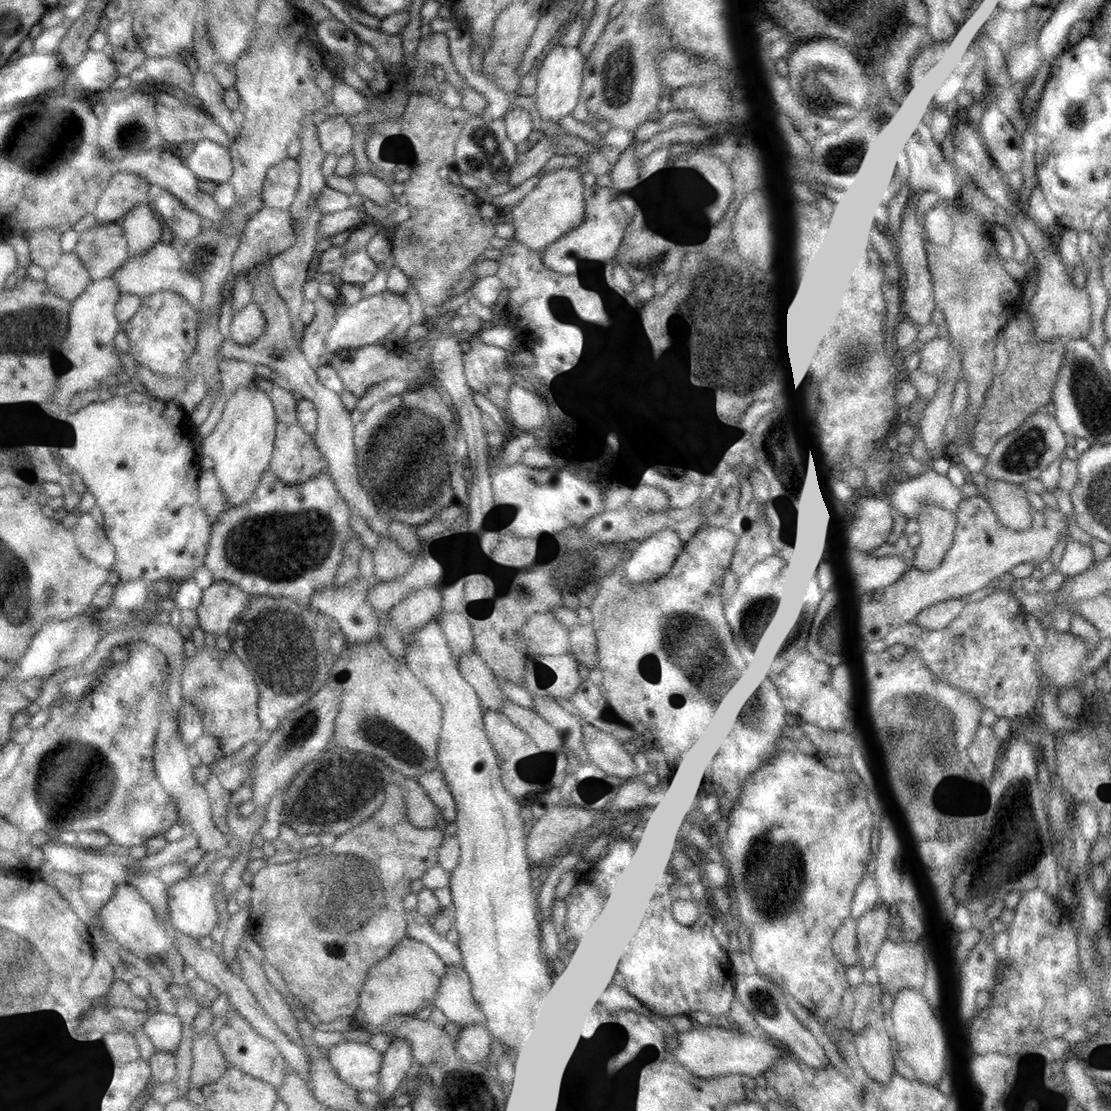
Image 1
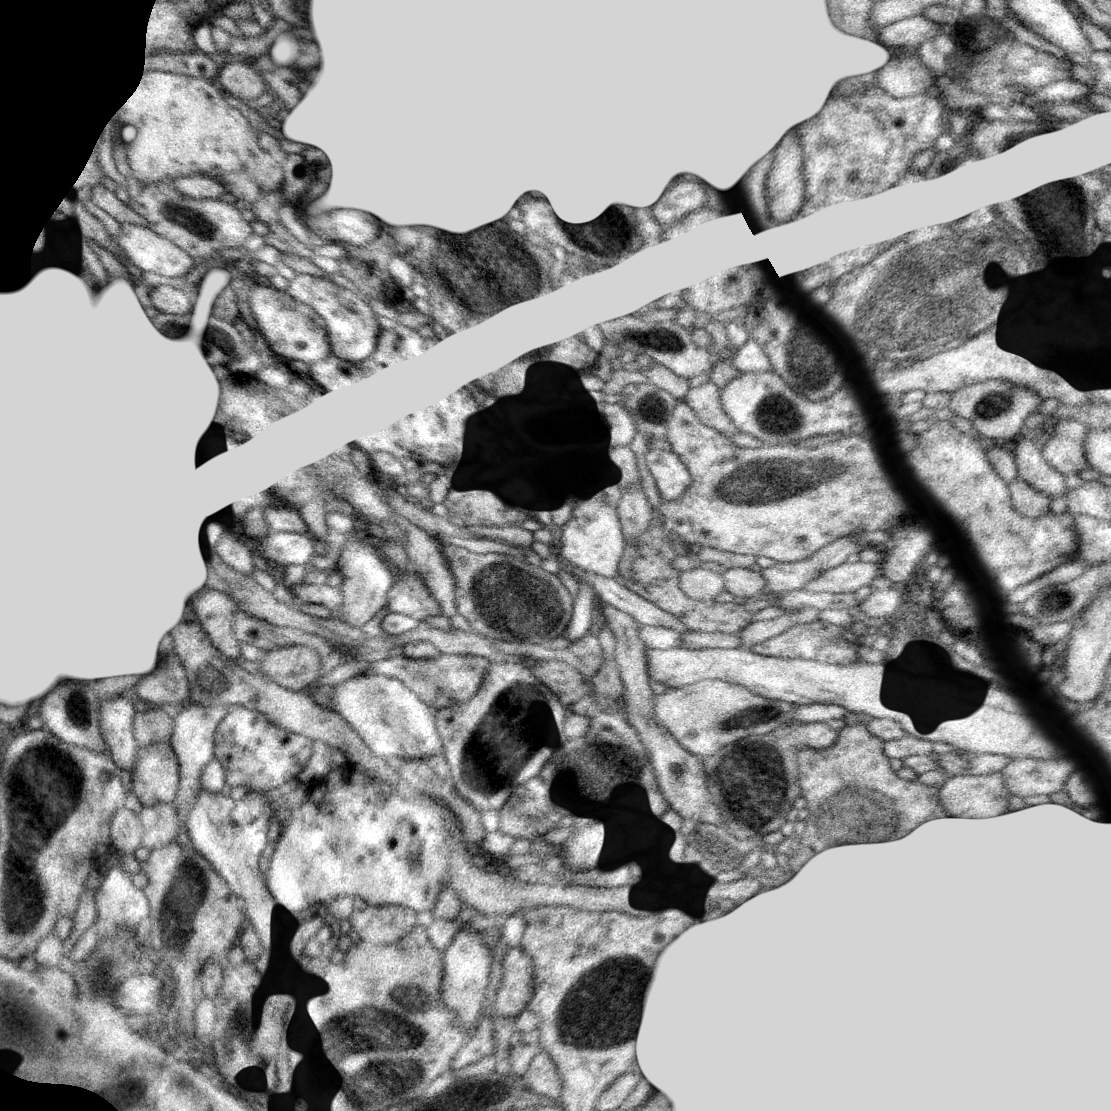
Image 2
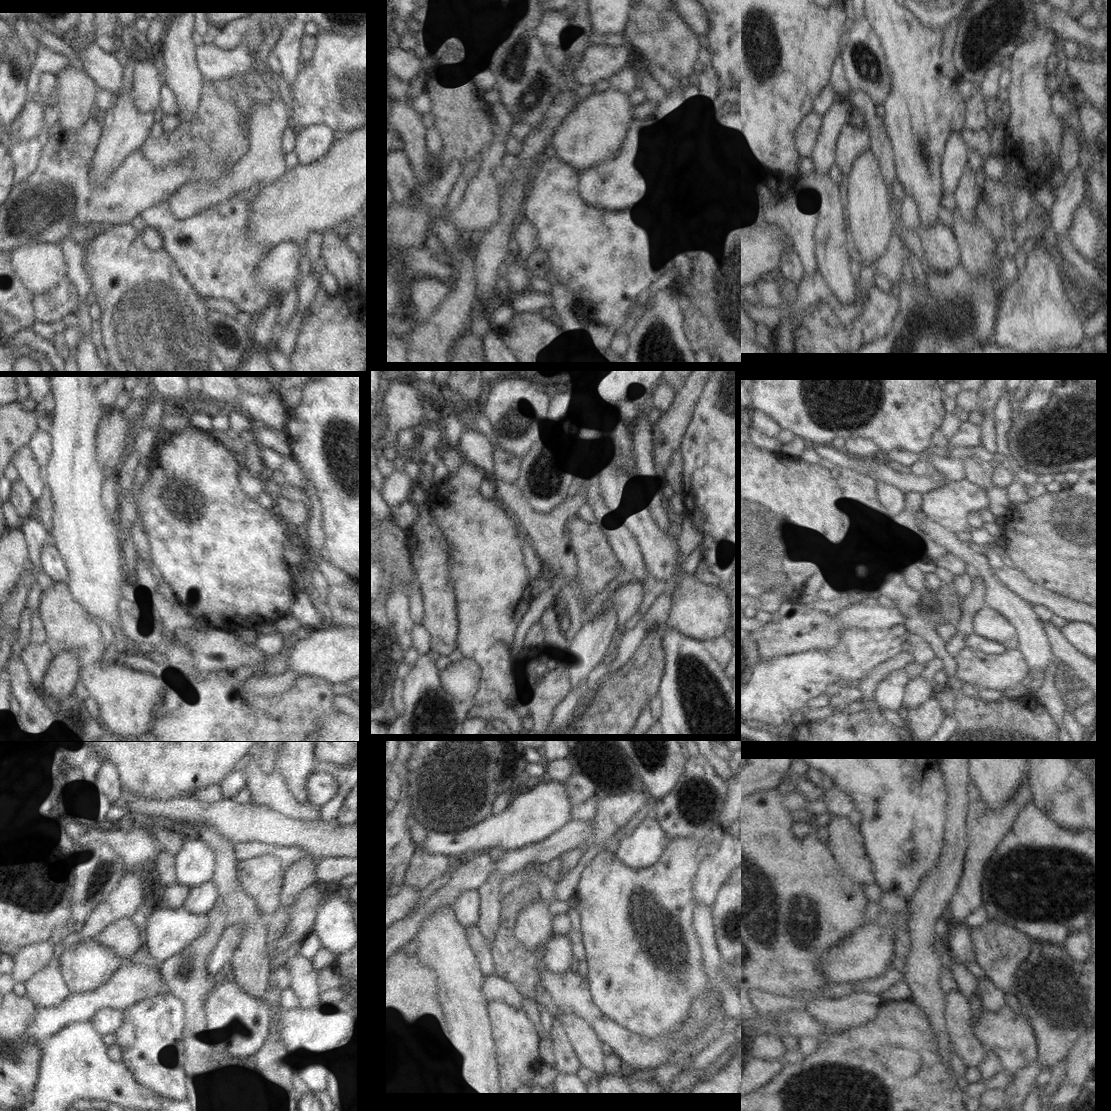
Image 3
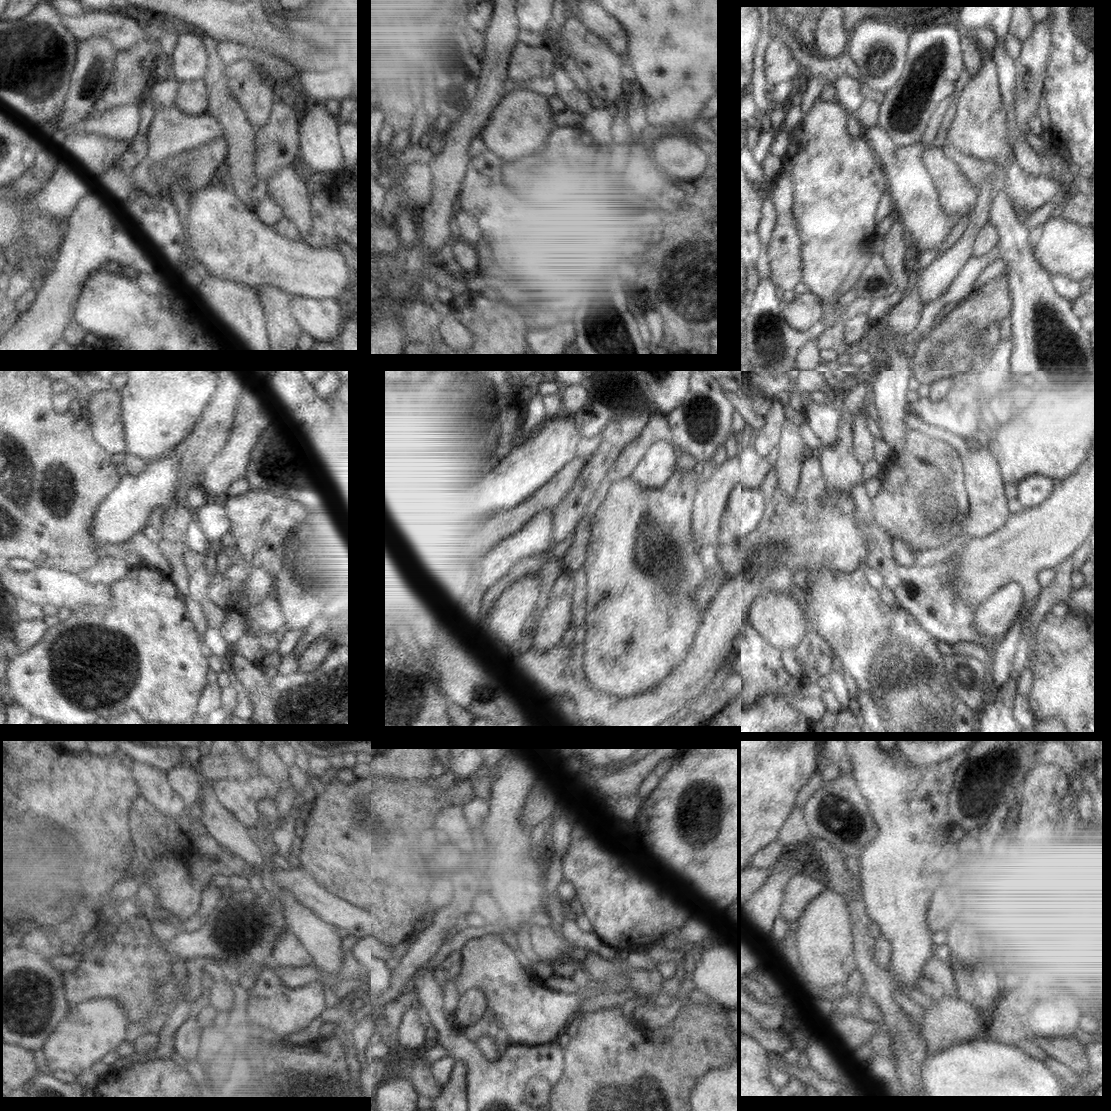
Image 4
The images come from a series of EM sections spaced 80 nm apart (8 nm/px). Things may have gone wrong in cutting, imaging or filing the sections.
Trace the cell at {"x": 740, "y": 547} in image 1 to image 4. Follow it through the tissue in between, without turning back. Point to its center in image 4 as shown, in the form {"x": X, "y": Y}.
{"x": 712, "y": 497}

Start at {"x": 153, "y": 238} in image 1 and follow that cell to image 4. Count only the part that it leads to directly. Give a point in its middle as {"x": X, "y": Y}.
{"x": 124, "y": 123}

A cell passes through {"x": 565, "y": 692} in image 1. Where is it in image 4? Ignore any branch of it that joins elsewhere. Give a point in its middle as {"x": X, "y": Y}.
{"x": 553, "y": 625}

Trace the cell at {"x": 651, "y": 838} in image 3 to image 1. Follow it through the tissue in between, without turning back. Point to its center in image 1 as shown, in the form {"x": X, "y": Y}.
{"x": 653, "y": 560}

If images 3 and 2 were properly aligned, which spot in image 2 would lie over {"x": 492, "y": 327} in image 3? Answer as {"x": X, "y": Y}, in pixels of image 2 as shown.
{"x": 443, "y": 526}

